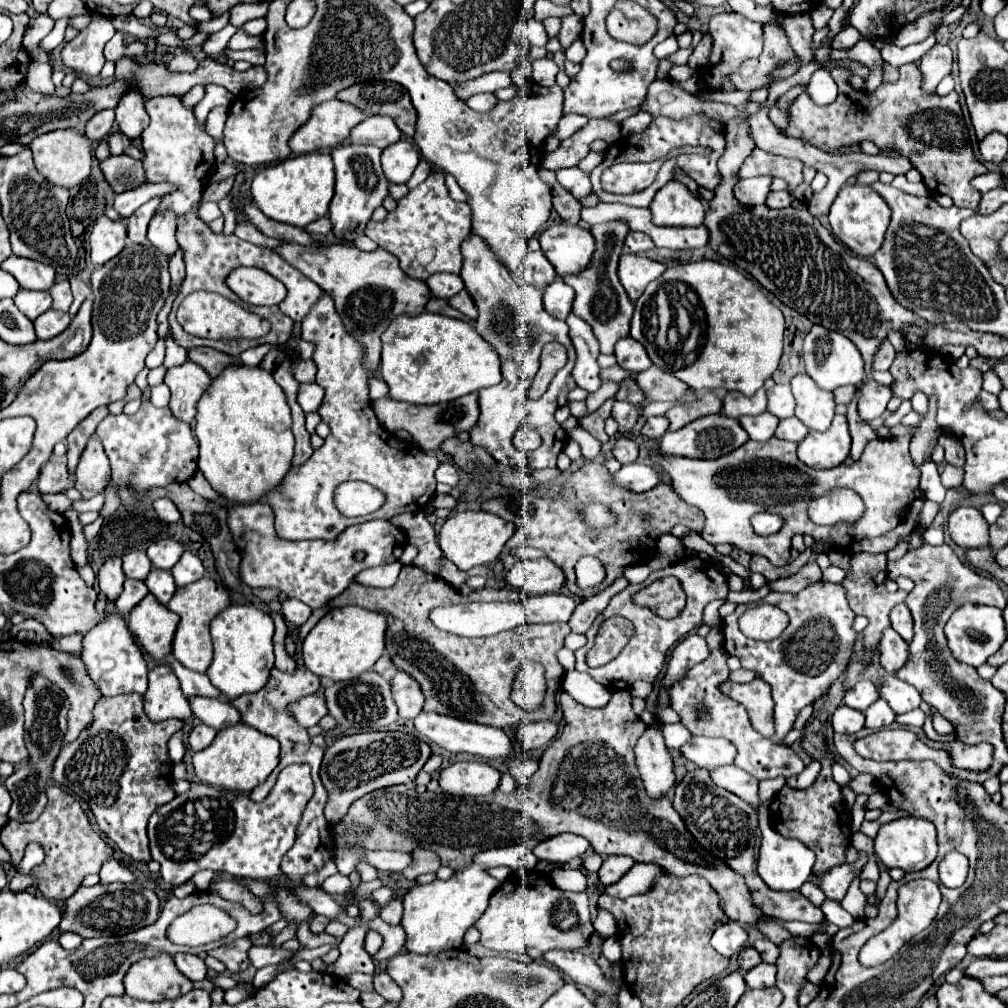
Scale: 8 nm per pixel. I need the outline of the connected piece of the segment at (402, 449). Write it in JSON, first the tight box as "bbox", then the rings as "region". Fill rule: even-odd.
{"bbox":[267,293,439,541],"region":[[[323,293],[319,297],[319,301],[311,307],[311,311],[303,317],[301,339],[315,341],[315,345],[317,345],[317,351],[313,353],[313,361],[317,363],[317,369],[319,369],[317,383],[325,389],[325,399],[323,399],[323,405],[319,407],[319,415],[331,427],[331,435],[325,439],[325,445],[321,449],[317,449],[307,459],[307,463],[293,467],[285,475],[285,479],[281,481],[279,487],[275,487],[271,493],[267,493],[267,503],[271,505],[271,509],[275,513],[277,533],[289,541],[291,539],[293,541],[299,541],[299,539],[327,539],[329,541],[329,539],[335,539],[345,527],[349,527],[353,523],[363,523],[363,521],[371,521],[371,519],[391,519],[393,515],[403,513],[403,511],[423,509],[435,493],[435,485],[437,485],[435,469],[439,467],[439,461],[435,455],[425,453],[423,449],[415,447],[413,443],[401,441],[395,435],[387,433],[387,429],[383,429],[377,423],[377,417],[371,409],[371,399],[369,399],[369,377],[371,375],[363,367],[365,347],[351,333],[347,333],[343,319],[335,311],[335,303],[333,303],[331,295]],[[351,479],[359,479],[359,481],[365,481],[365,483],[377,487],[385,495],[385,503],[369,515],[355,517],[355,519],[343,517],[337,511],[337,507],[333,505],[333,491],[339,483],[351,481]]]}

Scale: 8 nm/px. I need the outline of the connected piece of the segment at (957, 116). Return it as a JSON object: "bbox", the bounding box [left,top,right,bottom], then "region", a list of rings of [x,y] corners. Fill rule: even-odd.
{"bbox":[785,63,987,213],"region":[[[917,63],[903,65],[899,81],[881,83],[869,95],[849,85],[851,71],[847,67],[831,67],[831,77],[839,85],[837,101],[827,107],[819,107],[811,99],[797,99],[791,105],[793,121],[785,131],[787,135],[805,139],[823,151],[871,141],[883,153],[887,151],[907,157],[913,167],[921,171],[923,183],[933,195],[949,195],[957,207],[967,207],[977,213],[981,193],[973,189],[971,179],[987,173],[987,167],[973,155],[955,91],[945,97],[923,93]]]}

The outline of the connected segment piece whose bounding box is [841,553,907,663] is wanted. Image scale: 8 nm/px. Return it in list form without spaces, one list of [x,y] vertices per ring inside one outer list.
[[[855,553],[851,555],[851,569],[847,573],[847,577],[843,579],[843,587],[845,587],[845,593],[847,593],[847,601],[849,601],[849,607],[857,613],[857,615],[865,615],[869,619],[869,625],[863,629],[863,661],[865,663],[871,663],[873,661],[873,655],[875,655],[875,649],[879,645],[879,639],[883,635],[883,629],[891,627],[891,621],[889,621],[889,611],[897,605],[897,603],[903,603],[907,593],[905,591],[895,591],[895,593],[889,593],[885,589],[883,584],[884,578],[887,576],[887,557],[884,554],[871,554],[871,553]]]

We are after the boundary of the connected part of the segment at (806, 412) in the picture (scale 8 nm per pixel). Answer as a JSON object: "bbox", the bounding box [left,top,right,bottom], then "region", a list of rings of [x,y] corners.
{"bbox":[791,373,835,431],"region":[[[807,373],[795,375],[791,389],[797,401],[795,417],[813,431],[827,431],[835,415],[835,395],[819,389]]]}

